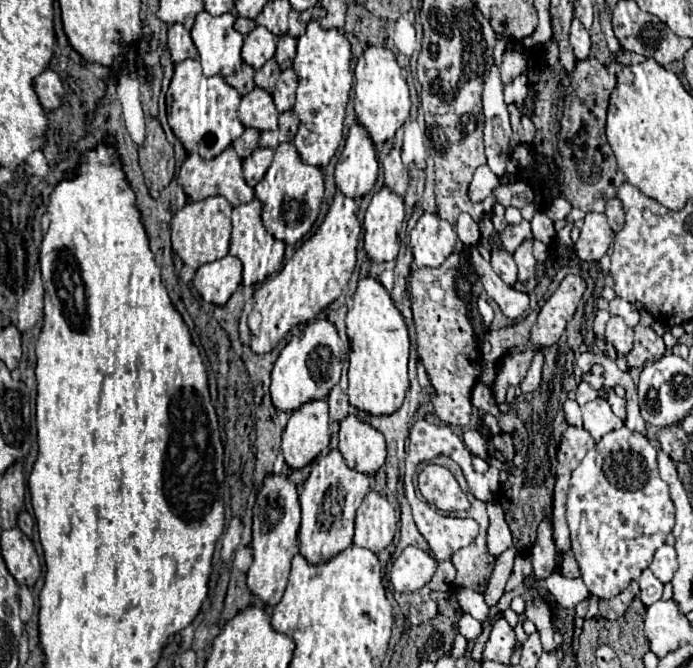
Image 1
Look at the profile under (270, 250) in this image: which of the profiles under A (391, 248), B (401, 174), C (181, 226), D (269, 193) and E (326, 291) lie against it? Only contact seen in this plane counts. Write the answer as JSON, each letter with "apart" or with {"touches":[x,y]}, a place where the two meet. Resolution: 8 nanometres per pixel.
{"A":"apart","B":"apart","C":{"touches":[231,230]},"D":{"touches":[263,223]},"E":{"touches":[270,276]}}

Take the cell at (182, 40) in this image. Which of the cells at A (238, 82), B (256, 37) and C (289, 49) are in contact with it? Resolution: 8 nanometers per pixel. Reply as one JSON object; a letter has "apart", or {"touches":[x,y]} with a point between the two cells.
{"A":"apart","B":"apart","C":"apart"}

